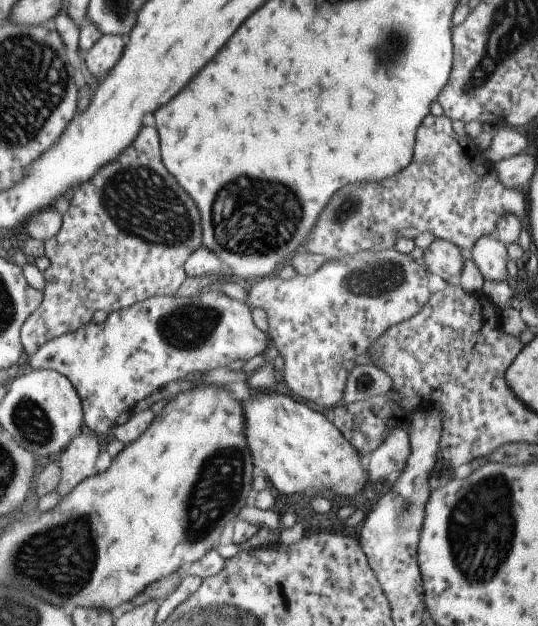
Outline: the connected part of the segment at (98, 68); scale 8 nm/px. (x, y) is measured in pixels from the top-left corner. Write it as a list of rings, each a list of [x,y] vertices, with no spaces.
[[[102,34],[88,51],[83,53],[86,69],[92,75],[104,77],[120,59],[124,41],[116,35]]]

